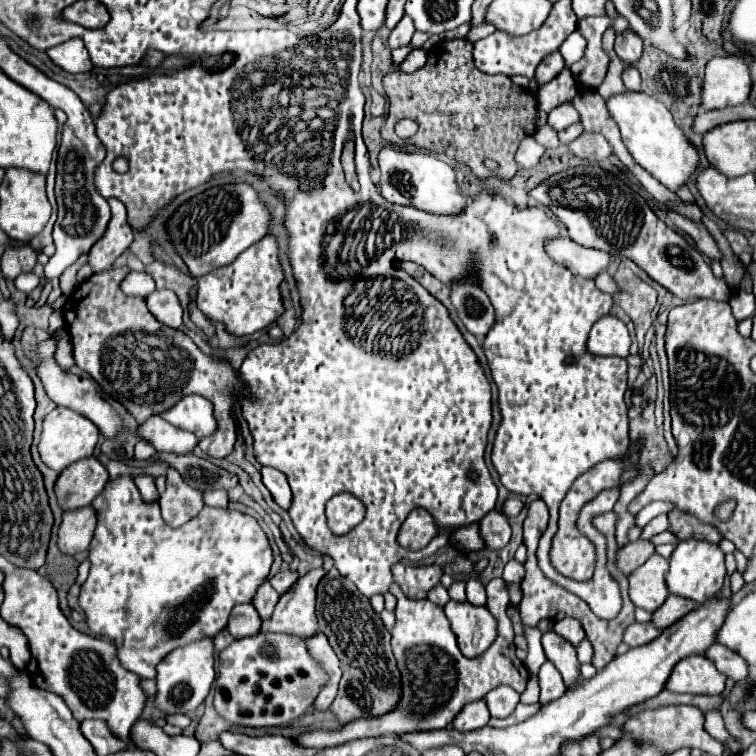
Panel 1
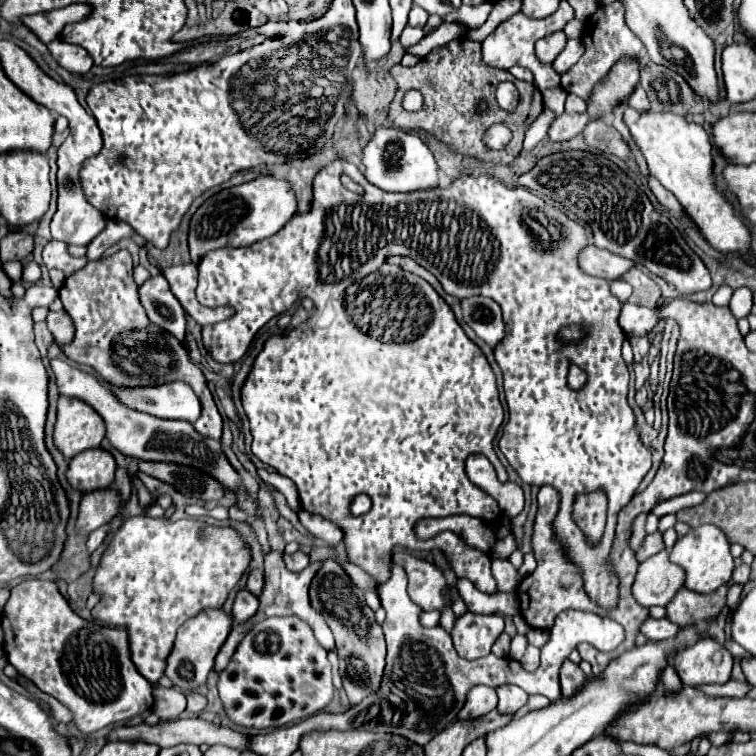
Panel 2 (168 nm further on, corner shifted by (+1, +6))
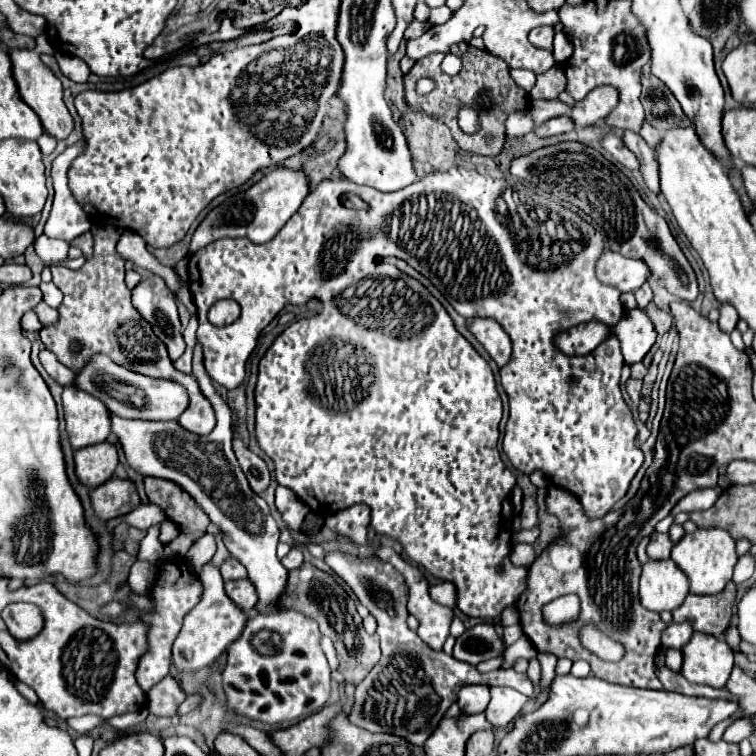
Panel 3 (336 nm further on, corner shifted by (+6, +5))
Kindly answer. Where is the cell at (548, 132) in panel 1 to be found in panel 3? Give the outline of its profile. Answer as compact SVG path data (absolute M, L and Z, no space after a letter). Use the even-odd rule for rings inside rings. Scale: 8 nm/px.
M555 63L549 71L543 75L537 75L537 83L533 91L529 93L531 99L557 99L557 95L565 89L567 77L565 77L565 67L561 63Z

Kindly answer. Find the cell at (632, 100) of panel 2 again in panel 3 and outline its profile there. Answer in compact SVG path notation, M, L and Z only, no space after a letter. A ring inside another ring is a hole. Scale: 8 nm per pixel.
M643 123L643 129L641 129L641 137L651 145L651 149L655 149L659 143L661 143L661 133L659 131L653 131L647 123Z

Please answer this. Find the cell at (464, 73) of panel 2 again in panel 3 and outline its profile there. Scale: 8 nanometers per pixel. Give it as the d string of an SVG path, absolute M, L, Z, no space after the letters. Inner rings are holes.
M457 43L451 47L453 55L459 55L463 59L463 69L459 75L451 77L445 75L441 71L441 61L445 57L445 53L431 53L423 59L419 59L413 69L405 75L405 99L411 107L419 107L423 111L427 111L429 115L441 119L443 123L447 123L447 127L451 129L453 139L457 141L457 145L465 151L471 153L479 153L479 155L487 155L487 157L495 157L497 153L501 153L503 143L505 143L505 127L503 121L511 111L517 109L525 109L529 105L529 95L525 93L525 89L521 89L509 75L509 67L503 59L481 51L477 47L471 47L469 43ZM421 77L429 77L435 81L435 89L427 95L417 95L415 93L415 83ZM461 105L471 105L475 109L479 109L479 117L483 119L483 131L475 133L475 135L465 135L463 131L459 131L457 125L457 109Z

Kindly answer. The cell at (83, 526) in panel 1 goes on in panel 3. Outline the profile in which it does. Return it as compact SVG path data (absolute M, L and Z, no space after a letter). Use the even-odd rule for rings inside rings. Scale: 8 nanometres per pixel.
M109 479L107 483L91 489L91 503L95 515L103 521L121 517L139 507L141 499L131 479Z

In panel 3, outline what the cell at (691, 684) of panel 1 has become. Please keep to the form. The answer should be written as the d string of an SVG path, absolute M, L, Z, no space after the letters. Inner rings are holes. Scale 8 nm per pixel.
M697 631L681 651L681 673L687 681L709 687L725 687L733 667L733 651L725 641Z

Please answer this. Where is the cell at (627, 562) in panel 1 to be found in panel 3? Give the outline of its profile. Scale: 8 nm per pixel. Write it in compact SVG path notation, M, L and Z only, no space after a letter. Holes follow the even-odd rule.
M653 533L651 543L647 547L647 555L651 559L669 559L671 549L673 549L673 541L669 533Z

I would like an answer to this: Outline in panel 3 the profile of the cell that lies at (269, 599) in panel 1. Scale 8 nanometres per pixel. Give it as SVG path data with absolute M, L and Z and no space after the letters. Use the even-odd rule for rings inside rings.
M231 557L231 559L225 559L225 561L221 563L219 571L221 571L221 575L223 575L225 581L229 581L229 579L245 579L245 577L247 577L245 567L243 567L237 559L233 559L233 557Z

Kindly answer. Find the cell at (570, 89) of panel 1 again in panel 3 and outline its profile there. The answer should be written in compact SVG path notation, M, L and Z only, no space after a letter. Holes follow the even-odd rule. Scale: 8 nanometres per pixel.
M561 31L555 33L553 53L555 53L555 61L557 63L567 63L567 59L573 55L573 45L569 43L569 39L565 39L565 35Z

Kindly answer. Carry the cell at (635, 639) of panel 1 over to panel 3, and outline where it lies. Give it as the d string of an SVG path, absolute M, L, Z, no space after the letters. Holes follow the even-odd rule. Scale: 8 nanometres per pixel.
M671 623L663 635L661 635L661 641L663 641L663 647L673 647L673 649L681 649L693 635L693 627L691 623Z

